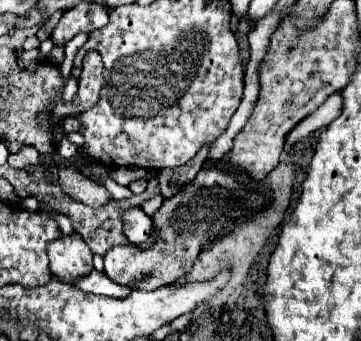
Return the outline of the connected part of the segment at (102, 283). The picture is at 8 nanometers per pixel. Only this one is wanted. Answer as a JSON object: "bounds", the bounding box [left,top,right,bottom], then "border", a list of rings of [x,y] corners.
{"bounds":[75,269,129,297],"border":[[[95,269],[89,273],[89,277],[81,277],[79,281],[75,281],[75,287],[81,291],[91,291],[97,295],[111,295],[111,297],[125,297],[129,293],[127,287],[111,283],[103,273]]]}

